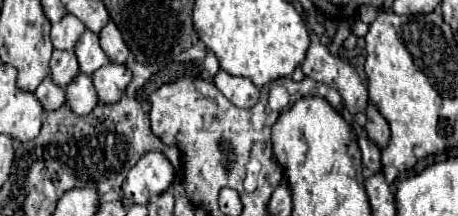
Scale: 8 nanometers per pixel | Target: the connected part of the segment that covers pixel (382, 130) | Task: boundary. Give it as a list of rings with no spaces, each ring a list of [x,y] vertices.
[[[369,102],[369,106],[367,106],[365,114],[367,114],[367,124],[365,124],[365,130],[367,130],[369,140],[373,140],[379,148],[385,148],[385,146],[389,144],[389,136],[391,136],[387,120],[379,114],[379,110],[377,110],[371,102]]]

